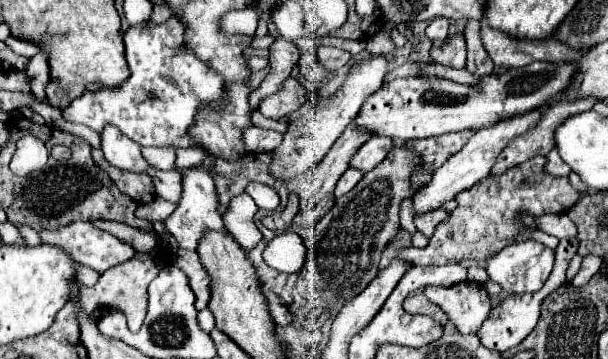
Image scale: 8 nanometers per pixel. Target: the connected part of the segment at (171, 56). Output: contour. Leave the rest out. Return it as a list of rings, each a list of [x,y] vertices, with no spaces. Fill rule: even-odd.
[[[169,18],[157,26],[151,22],[131,26],[123,34],[129,78],[115,88],[85,92],[63,110],[63,116],[95,132],[101,132],[105,122],[115,124],[139,146],[193,146],[187,138],[187,128],[193,124],[199,106],[223,106],[227,96],[219,74],[207,68],[205,62],[199,62],[193,52],[179,50],[183,46],[183,30],[185,26],[177,18]],[[149,94],[153,94],[153,98],[149,98]]]

